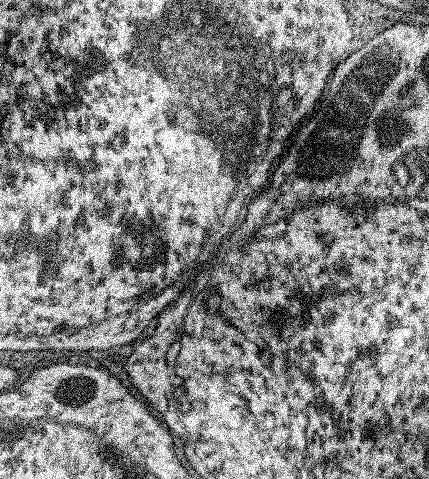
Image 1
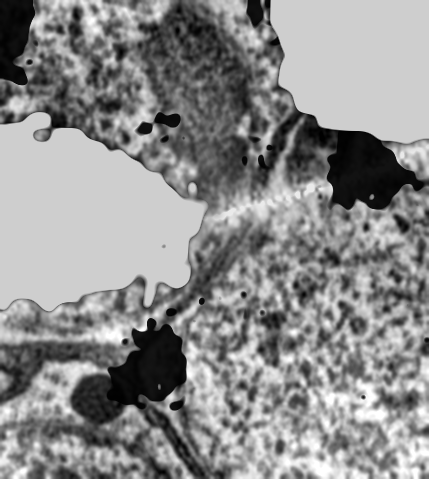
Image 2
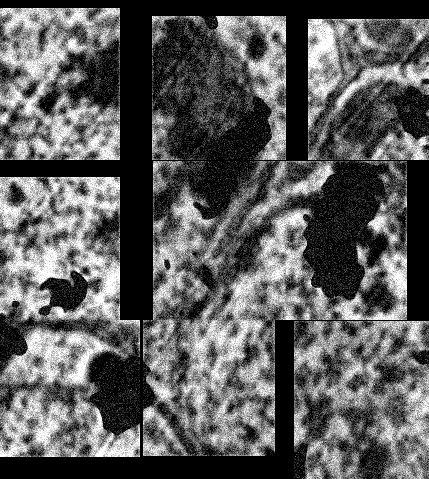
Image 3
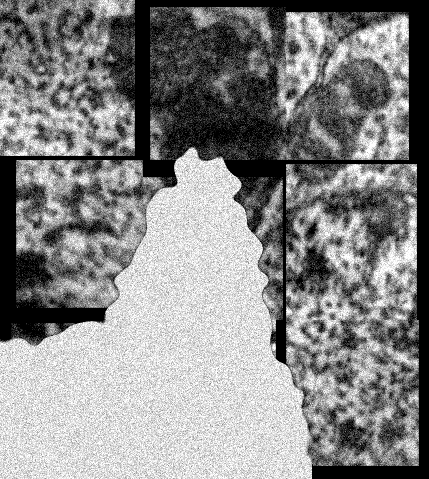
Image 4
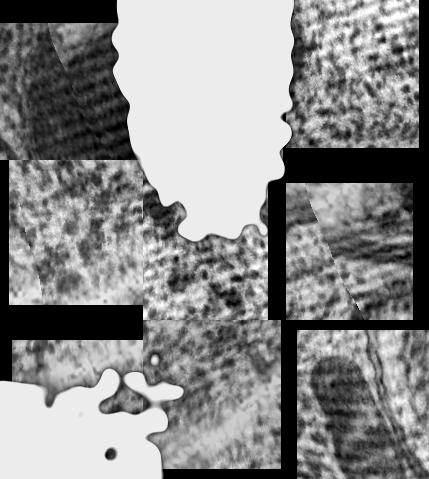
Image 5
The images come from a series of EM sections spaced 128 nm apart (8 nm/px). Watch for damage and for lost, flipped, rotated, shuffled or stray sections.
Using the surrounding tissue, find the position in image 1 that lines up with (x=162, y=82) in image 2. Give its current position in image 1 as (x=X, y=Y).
(x=167, y=72)

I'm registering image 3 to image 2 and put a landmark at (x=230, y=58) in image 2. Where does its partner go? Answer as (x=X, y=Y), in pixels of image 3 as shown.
(x=232, y=73)

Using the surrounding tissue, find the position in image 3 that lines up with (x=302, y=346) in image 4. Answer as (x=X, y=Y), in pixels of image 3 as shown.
(x=339, y=355)

